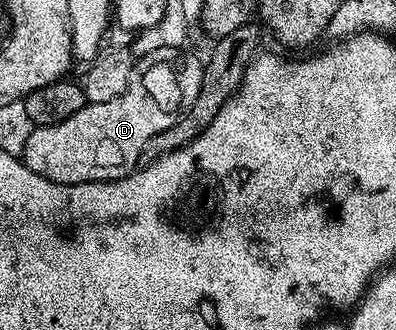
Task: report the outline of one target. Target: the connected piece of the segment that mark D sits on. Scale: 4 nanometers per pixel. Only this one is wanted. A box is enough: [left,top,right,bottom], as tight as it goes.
[22,47,204,185]

